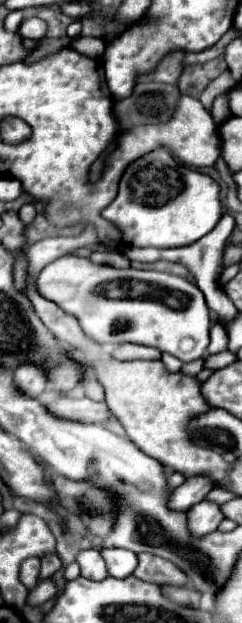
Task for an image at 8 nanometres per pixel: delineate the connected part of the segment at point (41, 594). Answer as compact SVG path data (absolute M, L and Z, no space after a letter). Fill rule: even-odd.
M46 579L46 581L38 583L38 585L28 593L28 597L26 597L26 605L32 605L32 607L42 605L42 603L46 603L54 593L56 593L54 583L52 583L50 579Z

